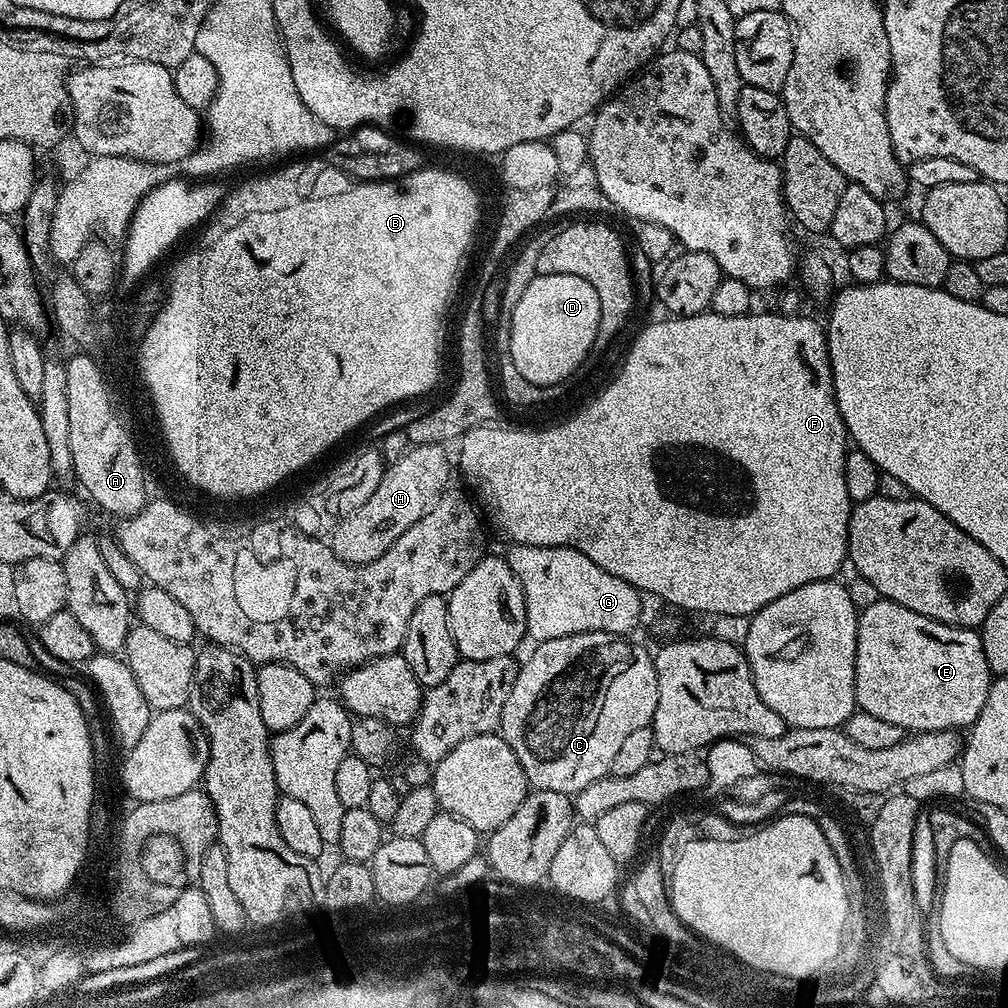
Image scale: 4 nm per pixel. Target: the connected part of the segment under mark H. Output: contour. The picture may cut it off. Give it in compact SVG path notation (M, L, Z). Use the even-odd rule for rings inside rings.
M417 444L409 447L398 462L385 467L378 490L374 490L374 494L354 510L354 514L339 520L330 533L330 543L339 560L348 564L374 562L374 558L386 554L386 550L390 550L390 546L394 546L394 542L402 538L414 522L427 514L449 487L448 456L444 452L447 451L443 444Z

